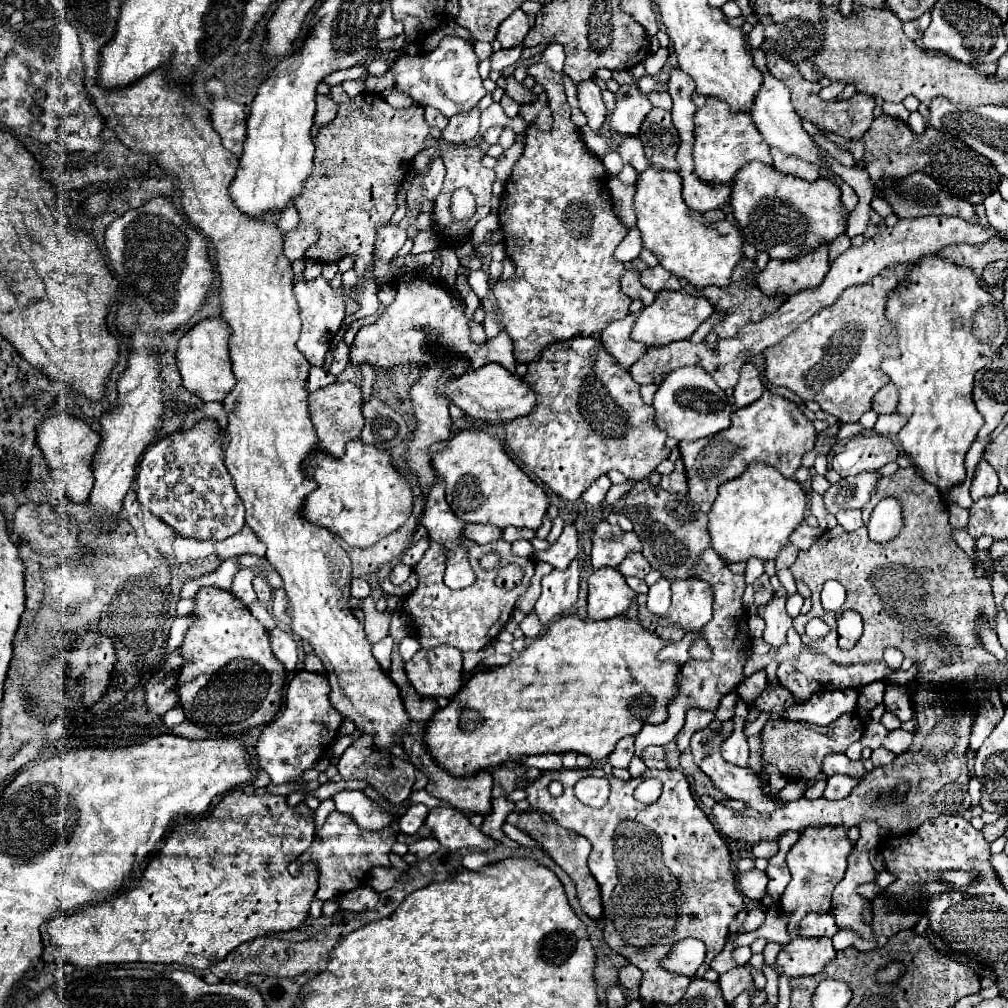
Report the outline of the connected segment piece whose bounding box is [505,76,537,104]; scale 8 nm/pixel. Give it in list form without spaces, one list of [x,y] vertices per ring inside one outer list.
[[[511,76],[507,78],[507,86],[505,86],[505,94],[511,96],[515,102],[519,104],[527,104],[527,102],[533,102],[537,96],[533,96],[531,90],[525,90],[521,82],[515,82]]]

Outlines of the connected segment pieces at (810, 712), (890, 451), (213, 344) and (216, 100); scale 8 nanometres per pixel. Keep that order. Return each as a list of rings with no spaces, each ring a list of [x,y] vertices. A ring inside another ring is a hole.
[[[835,690],[835,692],[819,692],[819,696],[811,696],[807,704],[795,704],[781,712],[781,720],[789,722],[809,722],[817,726],[827,726],[837,720],[845,712],[855,712],[857,706],[857,690]]]
[[[855,436],[851,438],[849,442],[845,442],[839,452],[835,454],[833,458],[833,468],[841,474],[841,476],[853,476],[853,474],[859,474],[859,472],[865,472],[865,470],[879,470],[881,466],[885,466],[887,462],[893,462],[897,460],[899,456],[899,450],[895,448],[895,444],[885,438],[885,436]]]
[[[223,318],[201,320],[179,342],[177,366],[183,378],[183,386],[195,396],[199,396],[203,402],[223,402],[225,396],[235,386],[235,376],[233,376],[231,358],[229,358],[231,334],[233,332]]]
[[[211,96],[211,122],[219,132],[223,146],[235,156],[243,150],[245,140],[245,112],[243,108],[229,100],[227,96]]]

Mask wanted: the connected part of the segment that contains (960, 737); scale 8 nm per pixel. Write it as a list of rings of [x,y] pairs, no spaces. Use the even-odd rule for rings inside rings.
[[[913,466],[903,468],[903,470],[899,468],[895,474],[879,480],[879,488],[877,488],[875,496],[863,508],[863,520],[865,522],[869,520],[875,504],[885,496],[895,496],[903,504],[903,530],[893,542],[887,542],[887,544],[869,542],[865,526],[859,528],[857,532],[847,532],[841,526],[835,526],[833,530],[823,532],[807,552],[799,552],[795,564],[791,566],[791,572],[793,572],[795,580],[803,580],[811,588],[813,608],[807,614],[797,616],[793,620],[793,626],[795,626],[797,634],[801,636],[803,644],[811,652],[827,656],[829,660],[833,660],[835,664],[841,664],[841,666],[849,666],[849,664],[857,664],[857,662],[881,662],[883,652],[889,646],[901,650],[903,656],[911,658],[917,664],[919,674],[915,678],[915,688],[911,694],[911,702],[915,706],[917,730],[915,730],[911,754],[897,756],[891,766],[873,768],[869,774],[865,774],[859,780],[859,784],[853,788],[853,792],[847,798],[835,800],[835,802],[825,800],[825,798],[817,798],[817,800],[799,798],[799,800],[789,802],[785,806],[777,806],[777,810],[771,814],[755,814],[749,810],[737,812],[737,810],[731,810],[731,808],[717,802],[712,808],[713,821],[717,830],[729,840],[755,844],[761,840],[777,840],[779,834],[789,832],[789,830],[801,832],[809,826],[827,826],[827,824],[851,828],[851,826],[859,826],[863,820],[879,820],[881,834],[883,836],[895,836],[899,832],[911,832],[911,830],[919,828],[925,820],[931,820],[935,816],[965,814],[971,808],[971,798],[967,794],[969,768],[967,768],[965,752],[969,746],[969,734],[971,734],[975,714],[977,714],[977,702],[981,700],[983,688],[985,688],[991,672],[995,672],[999,666],[999,660],[989,650],[983,648],[983,642],[979,638],[979,628],[983,626],[981,620],[987,620],[991,628],[997,626],[997,606],[995,606],[995,600],[991,594],[991,584],[987,578],[975,576],[973,560],[961,548],[957,548],[955,542],[951,540],[947,502],[943,500],[941,492],[933,484],[925,482],[923,478],[919,478],[915,474]],[[827,580],[837,580],[845,586],[847,600],[843,604],[843,610],[855,610],[863,618],[865,632],[851,650],[839,648],[837,624],[835,624],[837,614],[825,612],[821,602],[819,602],[821,588]],[[815,616],[823,618],[831,626],[831,632],[821,642],[813,642],[805,634],[805,624]],[[947,784],[955,784],[955,792],[941,792]]]

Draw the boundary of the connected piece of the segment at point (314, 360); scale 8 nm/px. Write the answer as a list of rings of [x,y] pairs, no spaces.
[[[321,276],[309,282],[297,282],[295,284],[295,296],[299,302],[299,310],[301,310],[301,338],[297,342],[297,348],[303,352],[303,356],[307,358],[307,362],[311,366],[323,366],[325,362],[325,354],[329,350],[329,344],[335,336],[335,332],[341,328],[341,322],[345,318],[345,300],[353,298],[357,294],[355,286],[343,286],[341,292],[335,292],[331,288],[331,284],[327,280],[323,280]]]

